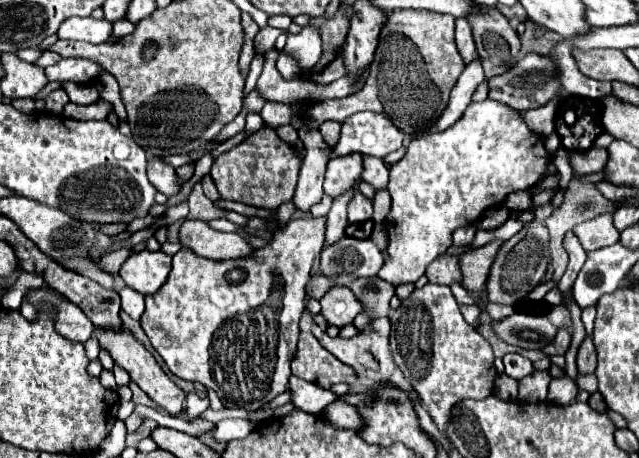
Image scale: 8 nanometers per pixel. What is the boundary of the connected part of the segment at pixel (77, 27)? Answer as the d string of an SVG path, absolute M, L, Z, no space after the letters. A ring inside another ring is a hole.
M91 16L69 18L57 30L57 38L61 40L83 40L91 44L107 42L109 34L111 34L111 24L107 20L95 20Z

